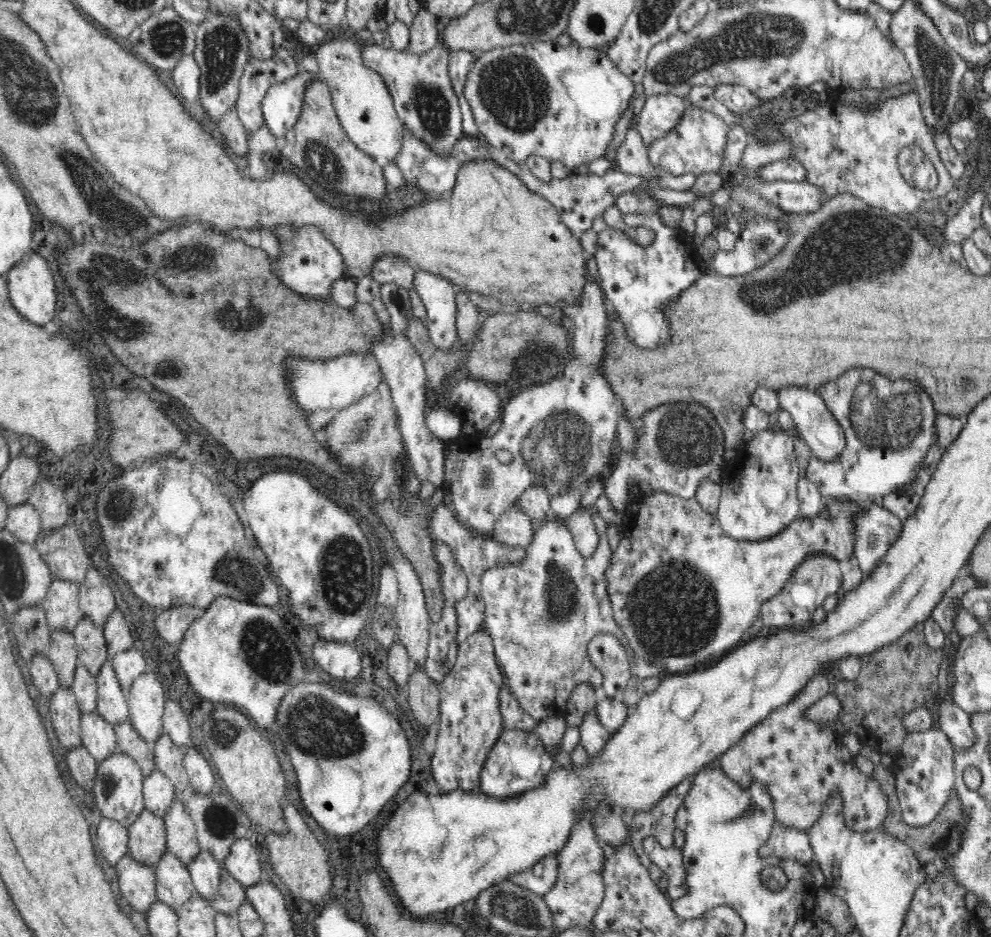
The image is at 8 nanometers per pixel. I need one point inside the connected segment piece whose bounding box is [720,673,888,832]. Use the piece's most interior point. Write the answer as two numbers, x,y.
801,763

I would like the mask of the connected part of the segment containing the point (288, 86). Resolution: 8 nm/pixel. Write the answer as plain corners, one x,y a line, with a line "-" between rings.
302,69
301,73
288,80
273,84
262,101
265,125
276,136
285,136
298,120
302,110
305,88
310,81
320,78

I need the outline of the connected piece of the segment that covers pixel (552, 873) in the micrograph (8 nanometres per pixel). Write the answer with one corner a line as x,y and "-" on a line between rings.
558,852
554,853
526,871
508,876
508,882
529,890
539,897
544,896
554,886
558,876

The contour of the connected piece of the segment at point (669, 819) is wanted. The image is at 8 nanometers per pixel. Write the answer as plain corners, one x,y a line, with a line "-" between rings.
694,775
686,776
686,779
678,784
675,788
672,788
663,798
662,800
658,800
658,804
652,808
652,810
648,810
648,812
636,812
634,819
632,820
631,826
628,827
630,837
629,842
633,846
633,849
637,853
641,864
648,869
650,873
650,878
656,883
656,886
661,889
663,892
668,886
668,879
666,873
658,867
653,861
650,861
648,854
644,851
643,840
647,836
656,837
656,841
663,848
670,848
674,846
674,832
676,829
676,823
674,823
674,816
676,816
678,812
678,808
684,804
684,799
686,796
689,796
690,790
692,789

